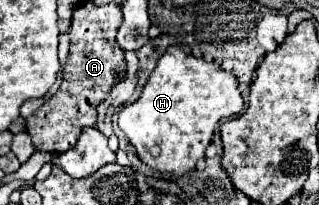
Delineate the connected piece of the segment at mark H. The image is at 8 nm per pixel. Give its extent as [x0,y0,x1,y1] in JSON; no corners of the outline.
[118,47,244,175]

